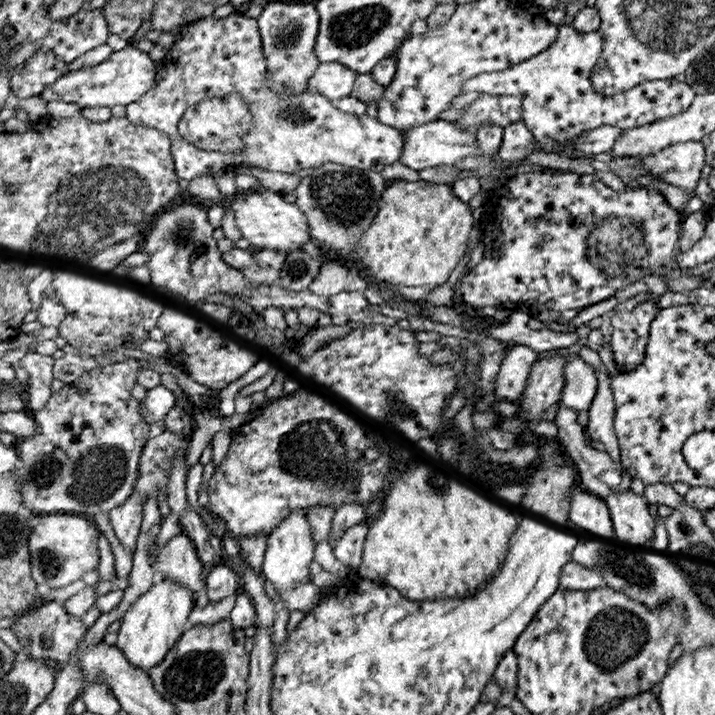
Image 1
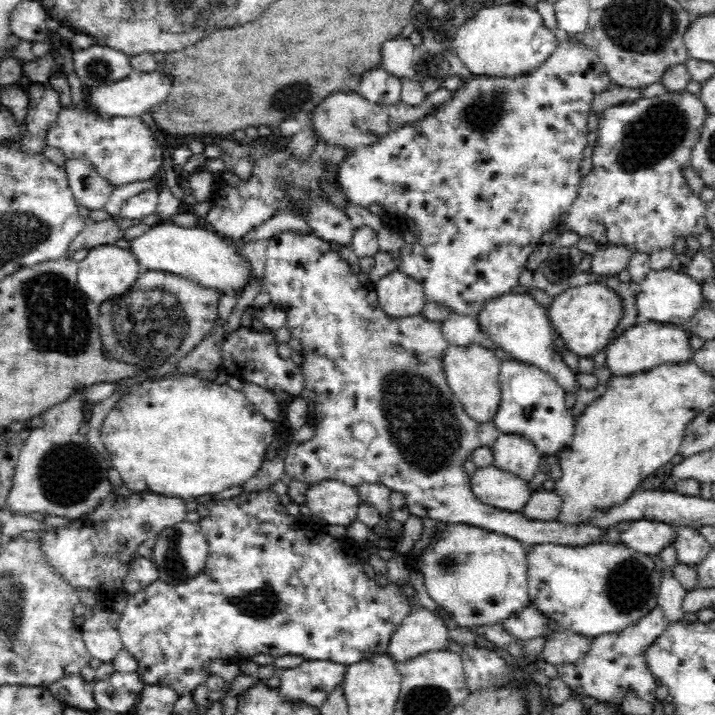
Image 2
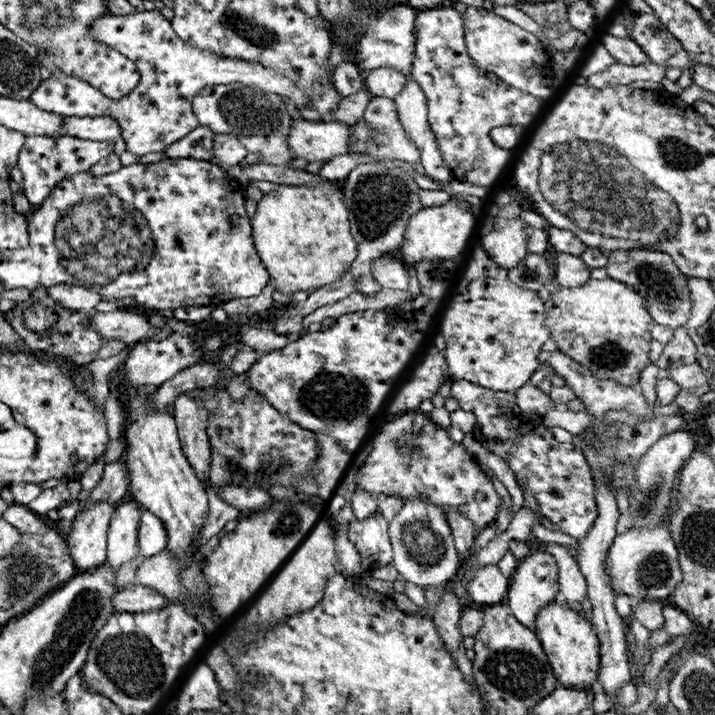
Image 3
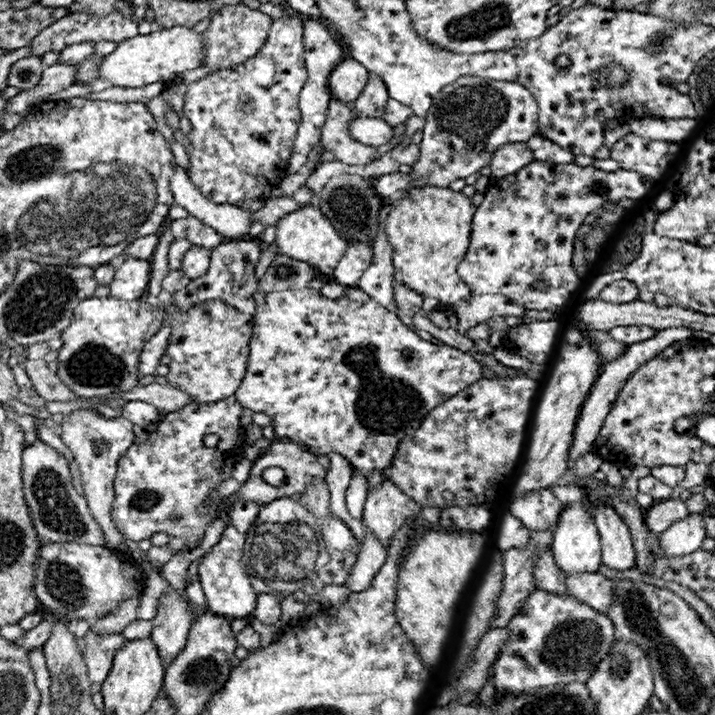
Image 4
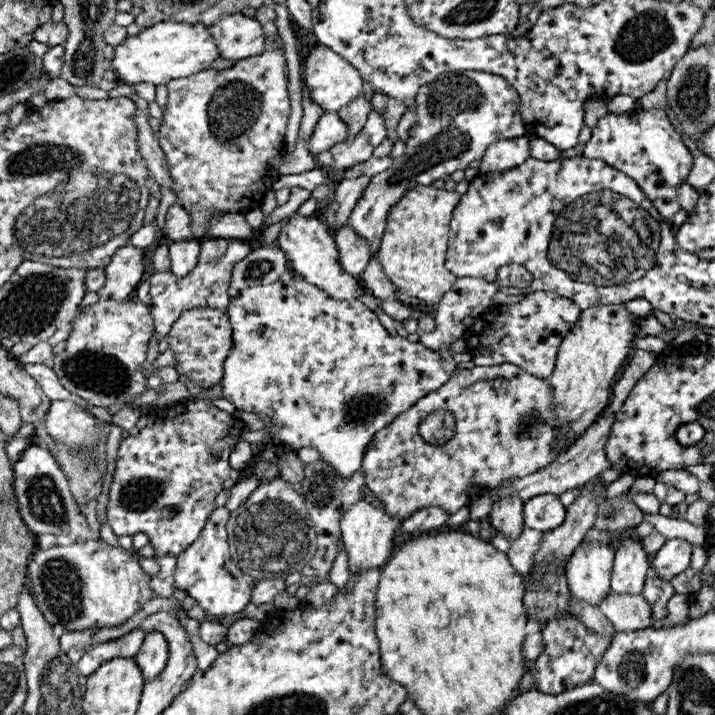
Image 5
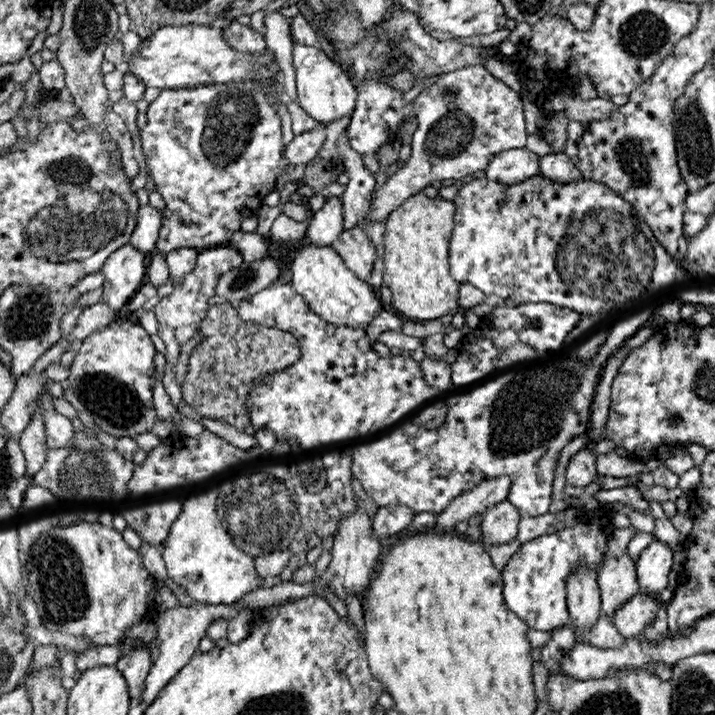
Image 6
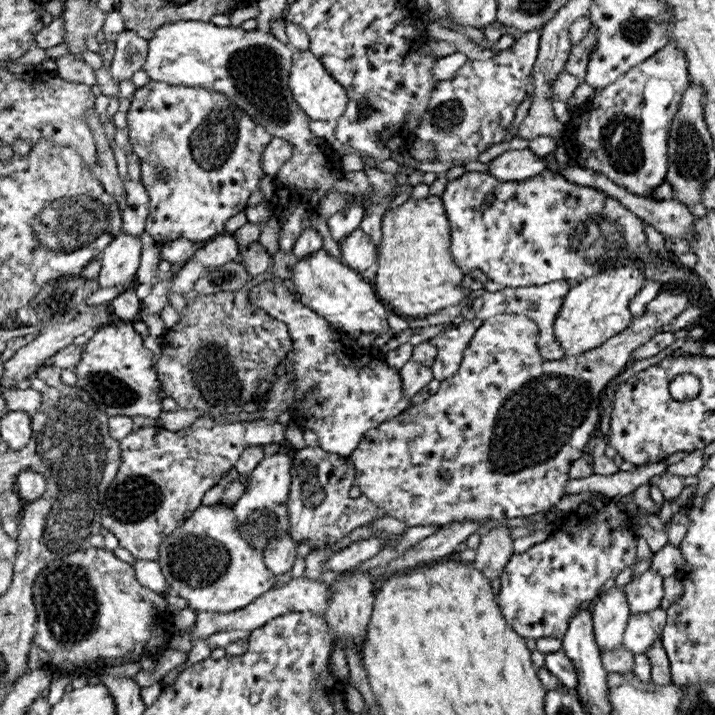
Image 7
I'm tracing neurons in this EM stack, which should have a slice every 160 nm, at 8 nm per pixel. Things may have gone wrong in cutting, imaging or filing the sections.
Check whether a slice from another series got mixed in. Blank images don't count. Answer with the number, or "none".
2

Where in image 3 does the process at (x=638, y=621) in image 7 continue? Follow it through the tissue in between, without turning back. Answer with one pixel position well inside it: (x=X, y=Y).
(x=134, y=599)

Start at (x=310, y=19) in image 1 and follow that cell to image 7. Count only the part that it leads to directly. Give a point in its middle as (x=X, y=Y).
(x=213, y=155)

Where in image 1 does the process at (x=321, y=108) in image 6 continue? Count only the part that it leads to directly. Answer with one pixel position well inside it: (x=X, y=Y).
(x=335, y=81)

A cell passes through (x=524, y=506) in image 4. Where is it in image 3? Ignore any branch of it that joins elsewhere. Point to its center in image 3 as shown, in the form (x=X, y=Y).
(x=150, y=538)

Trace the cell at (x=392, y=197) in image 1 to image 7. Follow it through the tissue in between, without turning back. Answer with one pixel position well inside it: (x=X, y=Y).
(x=417, y=274)

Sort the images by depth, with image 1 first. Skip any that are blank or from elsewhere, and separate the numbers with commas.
1, 3, 4, 5, 6, 7

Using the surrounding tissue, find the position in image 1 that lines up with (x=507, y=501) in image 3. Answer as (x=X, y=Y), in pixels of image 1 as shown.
(x=199, y=496)

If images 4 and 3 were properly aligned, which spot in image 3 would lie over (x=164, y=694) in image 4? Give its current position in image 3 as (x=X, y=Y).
(x=552, y=685)

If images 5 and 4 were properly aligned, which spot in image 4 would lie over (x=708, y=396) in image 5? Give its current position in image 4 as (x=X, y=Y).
(x=693, y=389)

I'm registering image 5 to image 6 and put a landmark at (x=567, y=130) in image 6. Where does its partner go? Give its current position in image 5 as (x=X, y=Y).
(x=565, y=123)

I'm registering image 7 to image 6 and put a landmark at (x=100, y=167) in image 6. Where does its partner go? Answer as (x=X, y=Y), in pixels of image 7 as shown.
(x=98, y=160)

